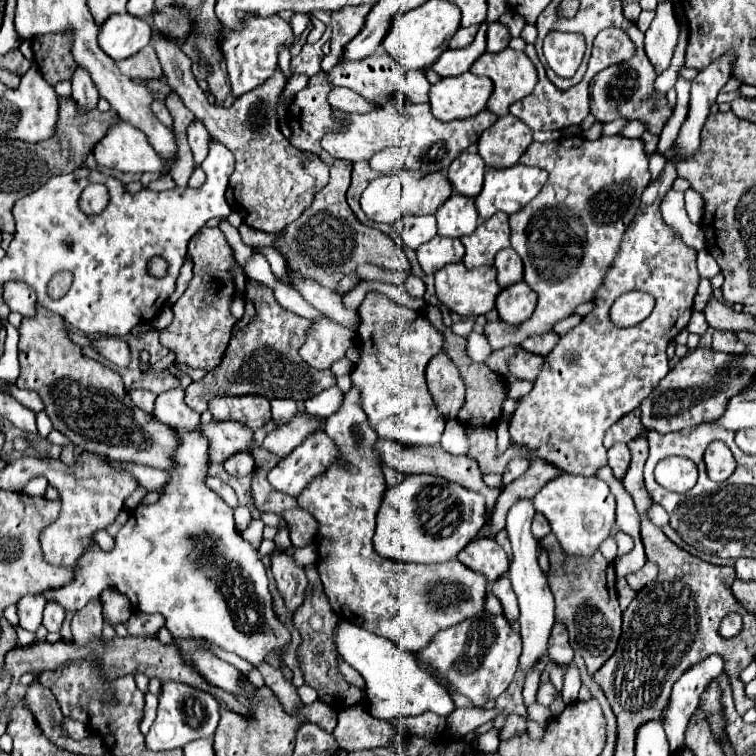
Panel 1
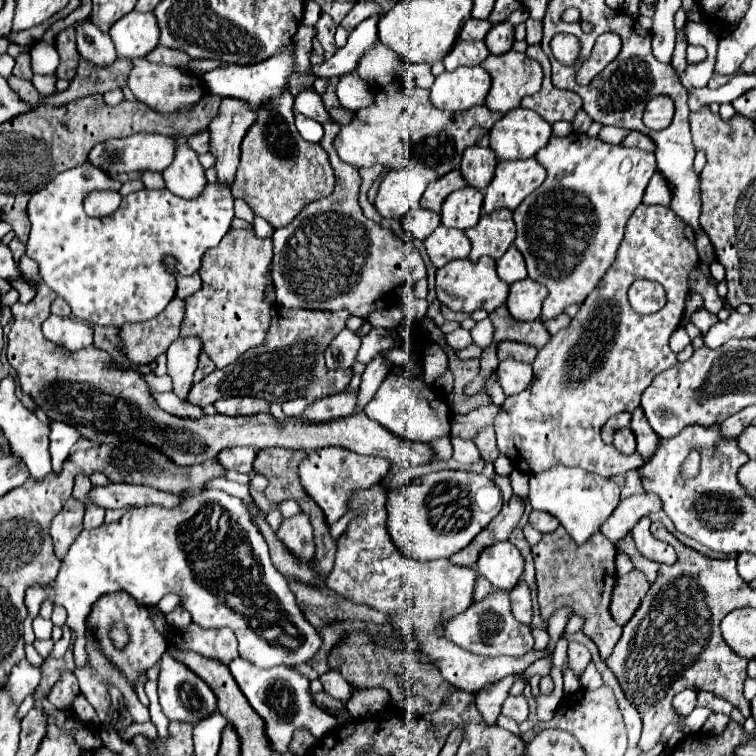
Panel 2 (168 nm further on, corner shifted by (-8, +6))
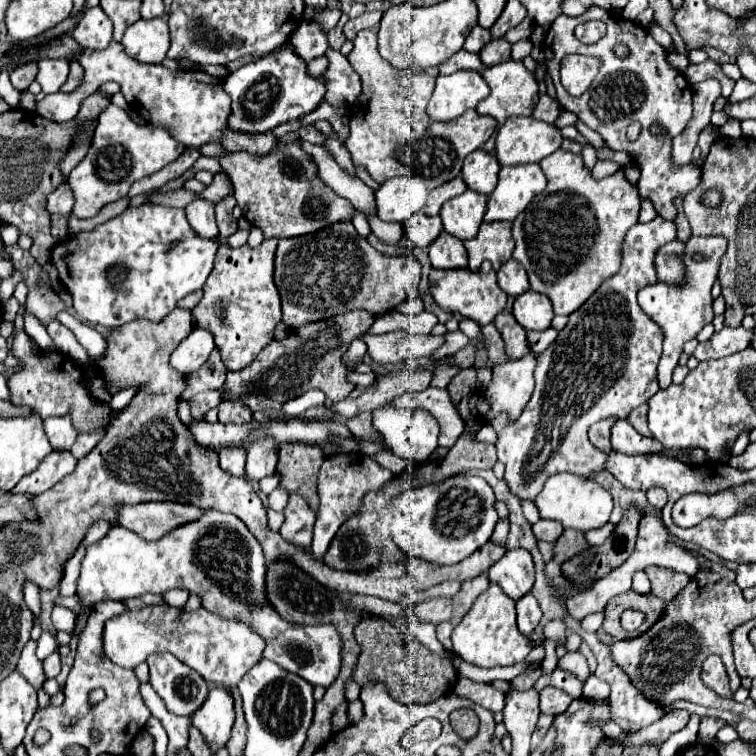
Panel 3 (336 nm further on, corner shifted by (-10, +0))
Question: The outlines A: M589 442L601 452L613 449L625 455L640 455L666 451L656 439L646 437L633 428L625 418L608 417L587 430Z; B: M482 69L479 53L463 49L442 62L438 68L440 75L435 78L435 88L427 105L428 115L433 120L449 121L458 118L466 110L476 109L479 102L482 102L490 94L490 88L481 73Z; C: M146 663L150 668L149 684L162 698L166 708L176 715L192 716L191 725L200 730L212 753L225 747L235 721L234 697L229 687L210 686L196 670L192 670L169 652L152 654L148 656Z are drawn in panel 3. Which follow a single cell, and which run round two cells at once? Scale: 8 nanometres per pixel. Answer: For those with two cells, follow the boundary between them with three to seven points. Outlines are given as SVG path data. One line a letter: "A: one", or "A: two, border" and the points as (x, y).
A: two, border (617, 419), (610, 429), (610, 445), (612, 448)
B: two, border (480, 71), (476, 69), (460, 69), (449, 74), (440, 75)
C: two, border (210, 686), (202, 704), (192, 715)

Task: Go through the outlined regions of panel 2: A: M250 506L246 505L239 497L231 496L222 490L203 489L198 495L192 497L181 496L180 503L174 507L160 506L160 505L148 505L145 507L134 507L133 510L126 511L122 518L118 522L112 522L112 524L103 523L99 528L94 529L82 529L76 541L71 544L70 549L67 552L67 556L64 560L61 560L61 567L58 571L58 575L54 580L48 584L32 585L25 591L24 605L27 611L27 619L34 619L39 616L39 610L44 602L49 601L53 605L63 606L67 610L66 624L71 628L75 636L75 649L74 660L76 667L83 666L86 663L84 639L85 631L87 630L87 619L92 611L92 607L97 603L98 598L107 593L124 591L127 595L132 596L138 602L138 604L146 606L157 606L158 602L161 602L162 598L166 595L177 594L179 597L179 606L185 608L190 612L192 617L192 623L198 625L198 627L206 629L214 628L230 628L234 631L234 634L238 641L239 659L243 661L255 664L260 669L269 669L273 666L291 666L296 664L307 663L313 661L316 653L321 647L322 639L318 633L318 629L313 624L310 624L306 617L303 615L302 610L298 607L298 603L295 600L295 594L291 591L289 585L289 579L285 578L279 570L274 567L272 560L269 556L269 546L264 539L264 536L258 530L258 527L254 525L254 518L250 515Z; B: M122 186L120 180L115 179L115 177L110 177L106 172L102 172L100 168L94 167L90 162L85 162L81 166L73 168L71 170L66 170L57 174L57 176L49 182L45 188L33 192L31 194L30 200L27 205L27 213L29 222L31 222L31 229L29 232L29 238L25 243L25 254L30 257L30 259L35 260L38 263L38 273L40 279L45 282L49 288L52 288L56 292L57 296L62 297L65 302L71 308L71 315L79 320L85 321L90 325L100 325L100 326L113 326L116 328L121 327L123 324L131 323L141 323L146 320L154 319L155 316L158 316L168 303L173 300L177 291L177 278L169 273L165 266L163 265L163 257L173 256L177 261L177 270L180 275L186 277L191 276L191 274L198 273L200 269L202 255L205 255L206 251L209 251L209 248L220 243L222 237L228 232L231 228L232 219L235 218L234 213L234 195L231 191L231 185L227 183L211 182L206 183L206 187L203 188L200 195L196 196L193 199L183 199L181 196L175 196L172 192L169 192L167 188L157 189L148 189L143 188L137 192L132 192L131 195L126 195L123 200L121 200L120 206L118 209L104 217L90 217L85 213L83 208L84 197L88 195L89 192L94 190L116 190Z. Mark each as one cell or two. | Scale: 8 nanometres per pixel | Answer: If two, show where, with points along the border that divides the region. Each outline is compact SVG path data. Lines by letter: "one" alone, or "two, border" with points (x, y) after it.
A: one
B: one

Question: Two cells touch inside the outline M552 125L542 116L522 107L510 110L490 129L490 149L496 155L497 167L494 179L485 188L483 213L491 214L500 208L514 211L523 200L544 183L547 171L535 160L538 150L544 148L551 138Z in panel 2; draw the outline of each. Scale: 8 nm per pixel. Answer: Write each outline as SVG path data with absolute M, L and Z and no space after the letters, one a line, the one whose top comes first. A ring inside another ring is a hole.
M522 107L510 110L490 129L490 149L497 161L535 157L551 138L552 125L542 116Z
M535 157L523 160L497 161L494 179L485 188L483 213L500 208L514 211L523 200L544 183L547 171Z

